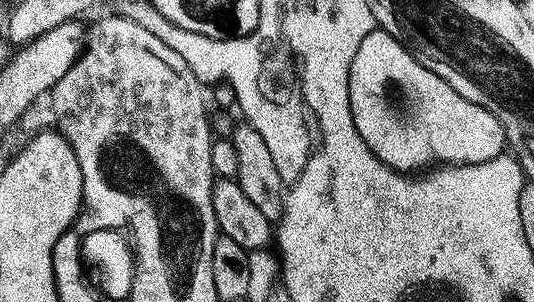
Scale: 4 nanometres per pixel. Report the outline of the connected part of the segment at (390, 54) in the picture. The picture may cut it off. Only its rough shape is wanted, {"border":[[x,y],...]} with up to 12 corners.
{"border":[[377,27],[352,59],[360,139],[410,175],[484,163],[508,145]]}

